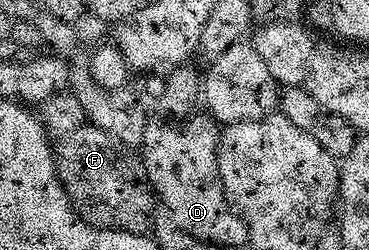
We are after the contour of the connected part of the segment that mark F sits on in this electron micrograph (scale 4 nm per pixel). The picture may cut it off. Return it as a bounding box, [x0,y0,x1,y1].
[54,122,156,234]

